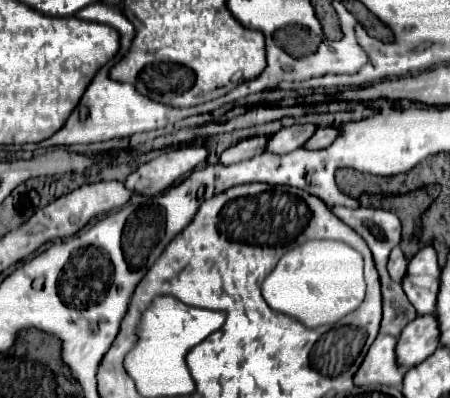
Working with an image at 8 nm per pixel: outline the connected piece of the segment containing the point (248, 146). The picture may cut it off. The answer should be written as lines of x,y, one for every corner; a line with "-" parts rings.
254,135
254,137
248,137
240,143
236,143
234,147
228,147
222,155
220,155
220,163
224,165
232,165
232,163
238,163
238,161
244,161
244,159
250,159
258,153
264,153
266,151
266,145
268,145
268,135

